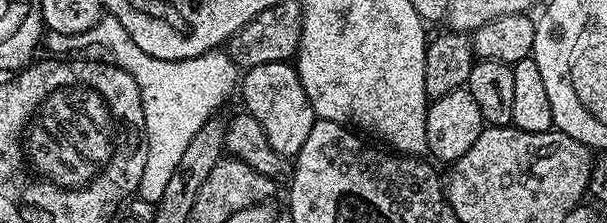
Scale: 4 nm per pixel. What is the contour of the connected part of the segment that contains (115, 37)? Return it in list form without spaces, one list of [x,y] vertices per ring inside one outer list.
[[[110,16],[100,18],[98,24],[92,30],[88,30],[86,34],[52,34],[47,32],[41,39],[42,49],[52,50],[55,53],[52,55],[55,56],[67,56],[70,55],[67,54],[70,50],[83,50],[86,46],[91,45],[104,46],[111,53],[109,55],[110,61],[127,72],[137,84],[143,101],[143,132],[147,152],[145,172],[141,172],[137,194],[138,197],[143,197],[148,204],[157,203],[161,200],[161,196],[165,196],[165,187],[173,177],[173,172],[177,168],[186,146],[189,145],[189,140],[193,140],[193,136],[197,136],[201,124],[216,117],[218,110],[215,109],[234,90],[236,93],[237,83],[241,78],[240,67],[235,65],[230,53],[224,52],[222,49],[211,50],[207,54],[193,56],[189,60],[157,60],[153,56],[141,52],[141,48],[137,48],[137,44],[133,44],[129,32],[125,32],[125,28],[121,28],[121,20]]]

